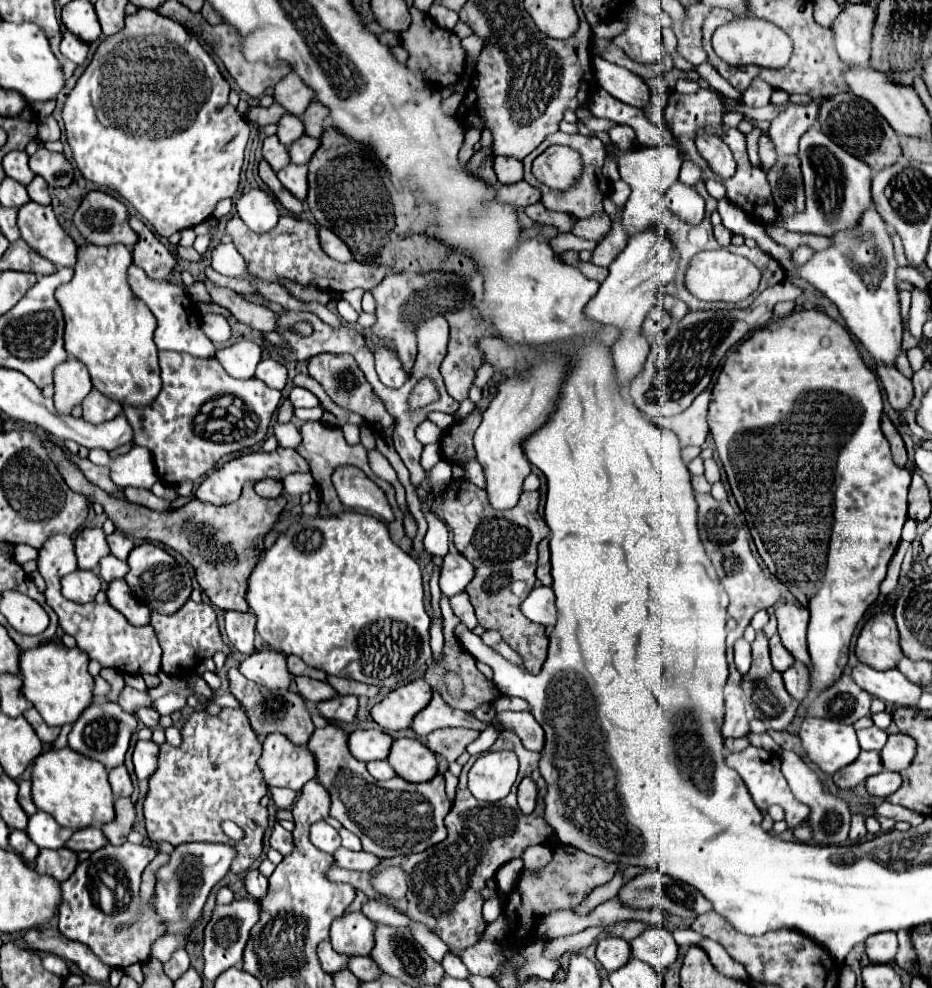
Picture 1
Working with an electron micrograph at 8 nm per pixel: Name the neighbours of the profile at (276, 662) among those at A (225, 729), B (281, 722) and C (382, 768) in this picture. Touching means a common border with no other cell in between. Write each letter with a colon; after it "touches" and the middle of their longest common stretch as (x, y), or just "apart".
A: apart
B: touches (260, 683)
C: apart

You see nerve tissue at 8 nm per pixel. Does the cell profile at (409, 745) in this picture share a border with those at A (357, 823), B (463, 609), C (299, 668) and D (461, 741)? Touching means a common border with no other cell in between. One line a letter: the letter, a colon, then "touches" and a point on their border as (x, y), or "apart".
A: touches (414, 782)
B: apart
C: apart
D: touches (431, 751)

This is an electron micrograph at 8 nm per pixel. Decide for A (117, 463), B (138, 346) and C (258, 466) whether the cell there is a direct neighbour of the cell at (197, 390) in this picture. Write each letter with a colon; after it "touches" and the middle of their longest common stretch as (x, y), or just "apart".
A: touches (151, 456)
B: touches (159, 391)
C: touches (205, 475)

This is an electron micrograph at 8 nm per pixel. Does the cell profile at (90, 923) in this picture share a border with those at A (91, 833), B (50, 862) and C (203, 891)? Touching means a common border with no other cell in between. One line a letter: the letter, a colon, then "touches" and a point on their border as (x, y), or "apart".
A: touches (100, 848)
B: touches (71, 873)
C: touches (160, 914)

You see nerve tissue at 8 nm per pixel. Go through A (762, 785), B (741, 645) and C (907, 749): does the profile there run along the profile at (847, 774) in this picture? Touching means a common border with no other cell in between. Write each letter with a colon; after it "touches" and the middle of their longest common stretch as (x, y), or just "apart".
A: apart
B: apart
C: touches (881, 760)

